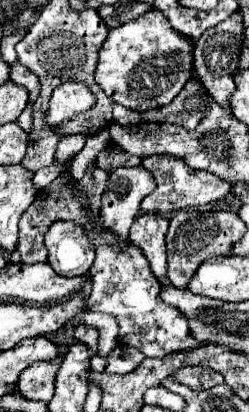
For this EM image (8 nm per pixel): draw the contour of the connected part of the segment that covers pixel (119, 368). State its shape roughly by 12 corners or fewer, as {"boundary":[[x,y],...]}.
{"boundary":[[115,347],[107,357],[91,357],[93,371],[127,373],[143,361],[139,349]]}

